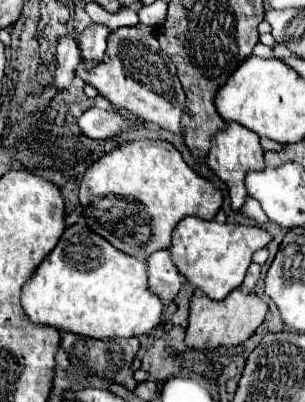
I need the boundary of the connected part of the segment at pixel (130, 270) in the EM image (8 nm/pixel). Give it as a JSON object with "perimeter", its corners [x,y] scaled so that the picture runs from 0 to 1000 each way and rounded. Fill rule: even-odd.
{"perimeter":[[[262,542],[243,562],[210,572],[184,617],[125,662],[125,672],[105,682],[92,706],[79,706],[66,751],[105,801],[170,811],[184,821],[216,821],[236,831],[315,841],[315,846],[433,841],[433,836],[485,831],[505,811],[518,811],[531,771],[538,771],[525,741],[485,721],[479,652],[459,652],[380,622],[334,587],[308,582],[275,557],[275,542]]]}

